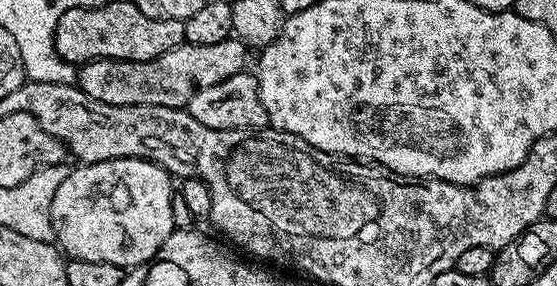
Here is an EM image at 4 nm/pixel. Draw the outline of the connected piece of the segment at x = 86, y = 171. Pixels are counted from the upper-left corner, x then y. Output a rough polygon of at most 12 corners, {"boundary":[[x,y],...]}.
{"boundary":[[82,163],[51,201],[69,259],[126,269],[173,232],[169,171]]}

